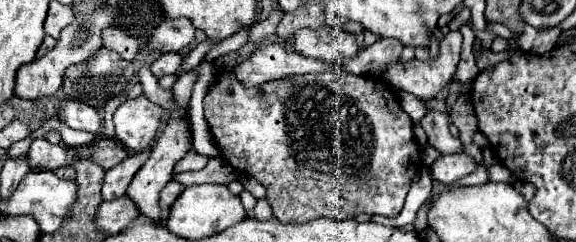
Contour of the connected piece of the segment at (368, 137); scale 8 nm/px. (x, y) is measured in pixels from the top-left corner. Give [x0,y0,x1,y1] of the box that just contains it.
[205,69,421,223]

